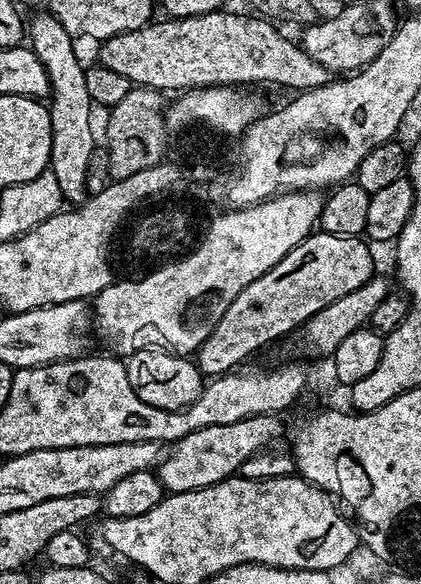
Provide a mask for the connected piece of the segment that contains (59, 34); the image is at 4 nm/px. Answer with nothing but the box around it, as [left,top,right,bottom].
[26,10,98,206]

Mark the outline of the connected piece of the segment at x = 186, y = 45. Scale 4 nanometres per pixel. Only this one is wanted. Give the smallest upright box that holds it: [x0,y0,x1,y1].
[98,11,333,94]

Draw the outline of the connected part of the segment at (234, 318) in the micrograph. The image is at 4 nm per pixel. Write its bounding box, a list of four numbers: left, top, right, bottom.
[198,230,377,378]

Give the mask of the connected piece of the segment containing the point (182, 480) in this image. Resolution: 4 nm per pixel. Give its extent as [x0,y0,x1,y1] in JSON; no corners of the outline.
[158,414,281,493]

